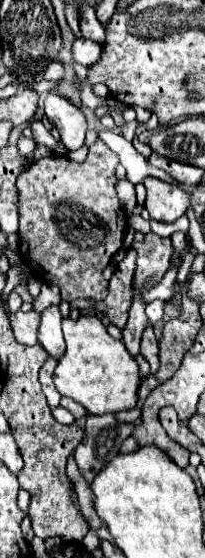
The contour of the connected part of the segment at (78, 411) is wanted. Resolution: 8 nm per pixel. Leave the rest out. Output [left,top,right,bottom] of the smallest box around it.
[60,397,88,419]

